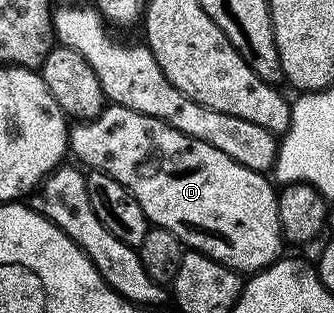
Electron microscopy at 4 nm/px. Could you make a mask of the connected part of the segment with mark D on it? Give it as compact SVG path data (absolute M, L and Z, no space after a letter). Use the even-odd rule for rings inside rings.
M107 105L104 106L103 111L95 119L84 119L76 122L70 128L69 151L72 156L75 154L80 159L80 161L78 160L80 164L88 163L86 165L88 168L104 171L109 177L121 181L121 185L125 185L129 189L129 193L133 193L133 197L137 197L137 205L141 205L141 209L145 209L148 224L169 229L169 233L173 233L173 237L177 237L183 243L184 248L200 251L201 254L208 255L209 258L216 259L218 263L224 263L231 270L240 273L264 271L268 265L278 261L284 254L285 240L281 229L281 221L277 217L279 196L276 184L264 172L249 169L237 161L233 161L233 157L225 157L225 153L221 153L221 149L213 149L213 145L205 145L205 141L197 141L193 137L189 137L185 133L173 129L167 123L162 123L161 120L149 117L145 113L137 113L128 107Z

